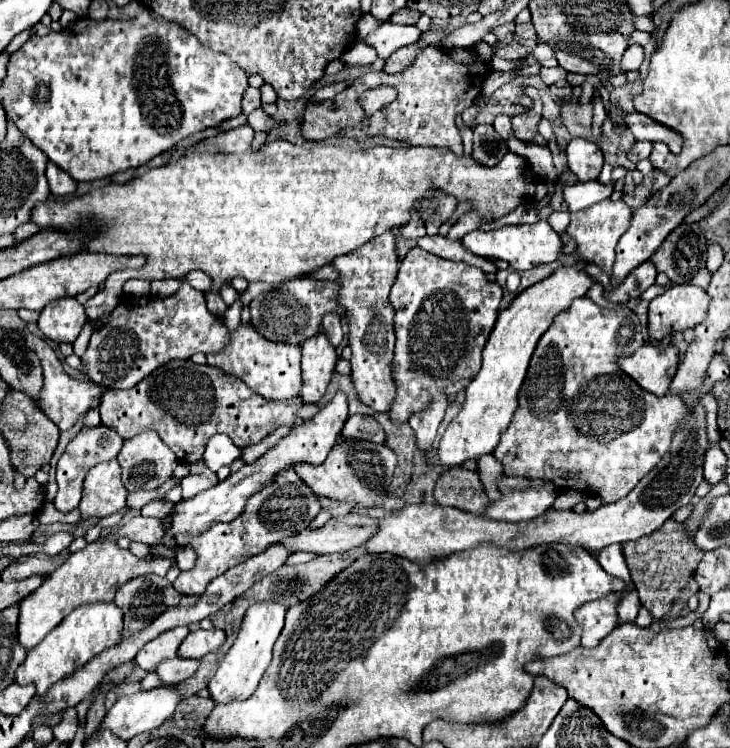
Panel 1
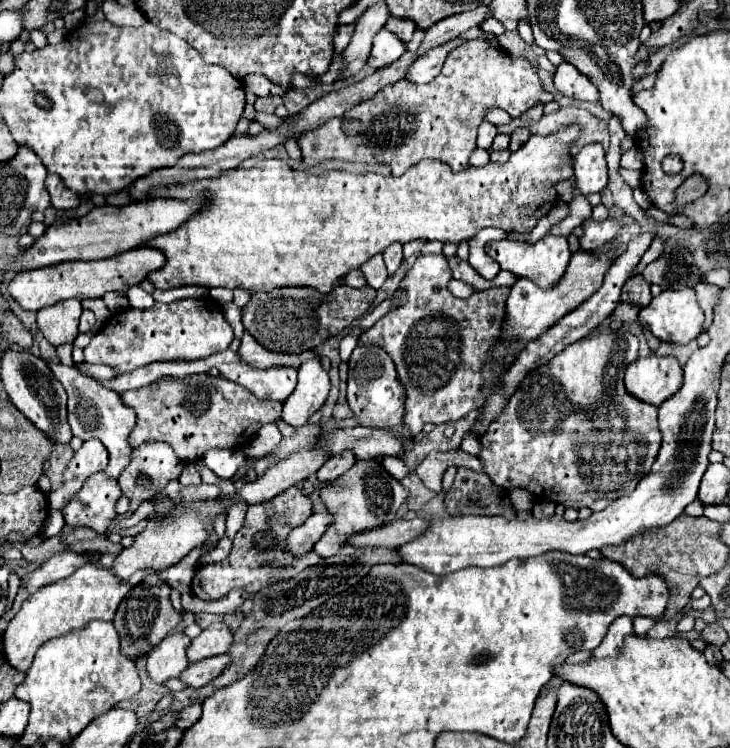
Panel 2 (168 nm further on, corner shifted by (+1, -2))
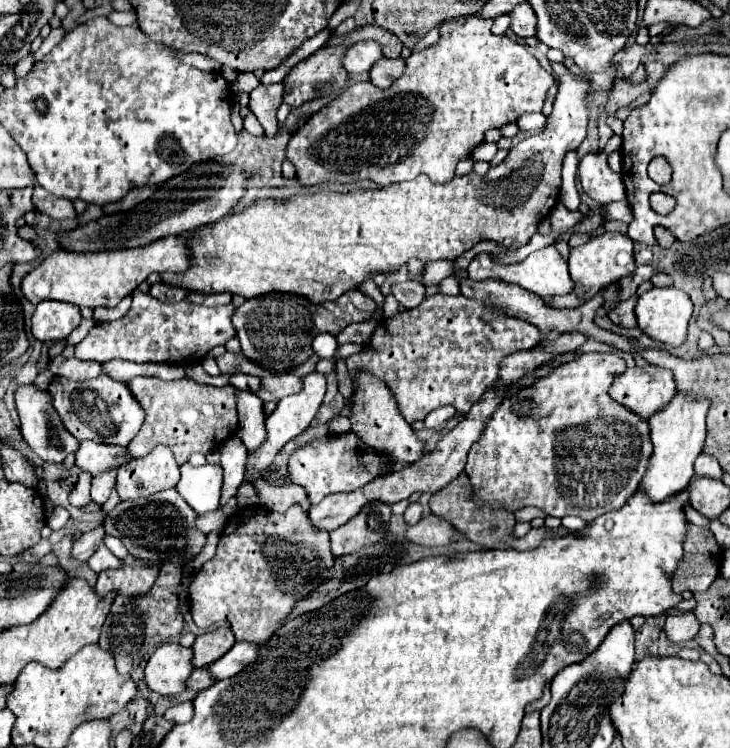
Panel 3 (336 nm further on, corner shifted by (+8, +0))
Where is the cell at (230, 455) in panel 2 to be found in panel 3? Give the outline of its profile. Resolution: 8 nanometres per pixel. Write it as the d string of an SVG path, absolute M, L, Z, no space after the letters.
M183 463L175 489L199 515L203 515L219 509L221 483L223 469L219 465L193 467L191 463Z

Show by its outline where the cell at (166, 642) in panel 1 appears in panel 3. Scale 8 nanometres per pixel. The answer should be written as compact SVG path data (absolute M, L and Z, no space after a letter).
M165 643L157 647L145 667L149 689L167 697L183 693L193 671L191 659L191 649L185 649L179 643Z

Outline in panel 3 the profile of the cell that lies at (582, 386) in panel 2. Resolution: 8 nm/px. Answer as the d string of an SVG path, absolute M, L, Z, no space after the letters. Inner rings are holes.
M585 353L557 369L553 369L547 377L541 377L537 379L537 383L533 387L527 387L527 389L521 389L519 393L503 399L499 403L499 407L495 409L495 413L491 415L491 419L487 421L485 425L485 431L483 435L477 439L477 443L473 443L473 449L469 449L469 457L467 457L467 475L471 479L471 485L473 485L473 497L477 503L485 503L493 509L507 509L511 513L523 509L523 507L537 507L541 511L545 511L547 515L551 517L565 517L565 515L579 515L583 521L593 521L597 517L601 517L603 513L607 511L613 511L613 509L619 509L623 507L623 503L635 493L635 489L641 485L641 477L645 475L647 467L649 467L649 457L653 453L653 443L649 439L649 425L647 421L643 421L641 417L637 417L635 413L627 411L625 407L621 405L615 405L615 401L609 397L609 387L613 385L615 377L621 375L625 371L625 361L619 357L619 355L613 355L613 353ZM571 427L579 427L579 435L555 435L555 433L563 433Z

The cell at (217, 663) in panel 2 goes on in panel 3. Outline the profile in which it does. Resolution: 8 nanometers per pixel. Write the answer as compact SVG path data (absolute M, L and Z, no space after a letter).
M241 641L241 643L235 643L229 653L225 653L221 659L217 659L207 669L211 671L211 675L215 679L227 679L227 677L233 677L235 673L239 673L241 669L245 669L247 665L251 665L257 659L257 655L259 655L257 643Z

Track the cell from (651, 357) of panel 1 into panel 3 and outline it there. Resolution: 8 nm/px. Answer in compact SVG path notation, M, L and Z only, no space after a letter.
M647 365L643 369L641 367L627 369L621 377L617 377L611 389L613 401L637 413L645 421L651 415L659 413L665 405L669 405L675 393L677 389L673 375L653 365Z

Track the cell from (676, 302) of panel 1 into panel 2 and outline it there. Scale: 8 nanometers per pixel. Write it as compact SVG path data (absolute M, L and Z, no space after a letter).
M680 289L680 291L662 291L658 297L650 301L648 307L644 307L638 315L638 321L652 331L654 337L668 343L680 343L686 345L692 339L696 339L702 333L704 325L704 311L698 305L696 291L694 289Z

